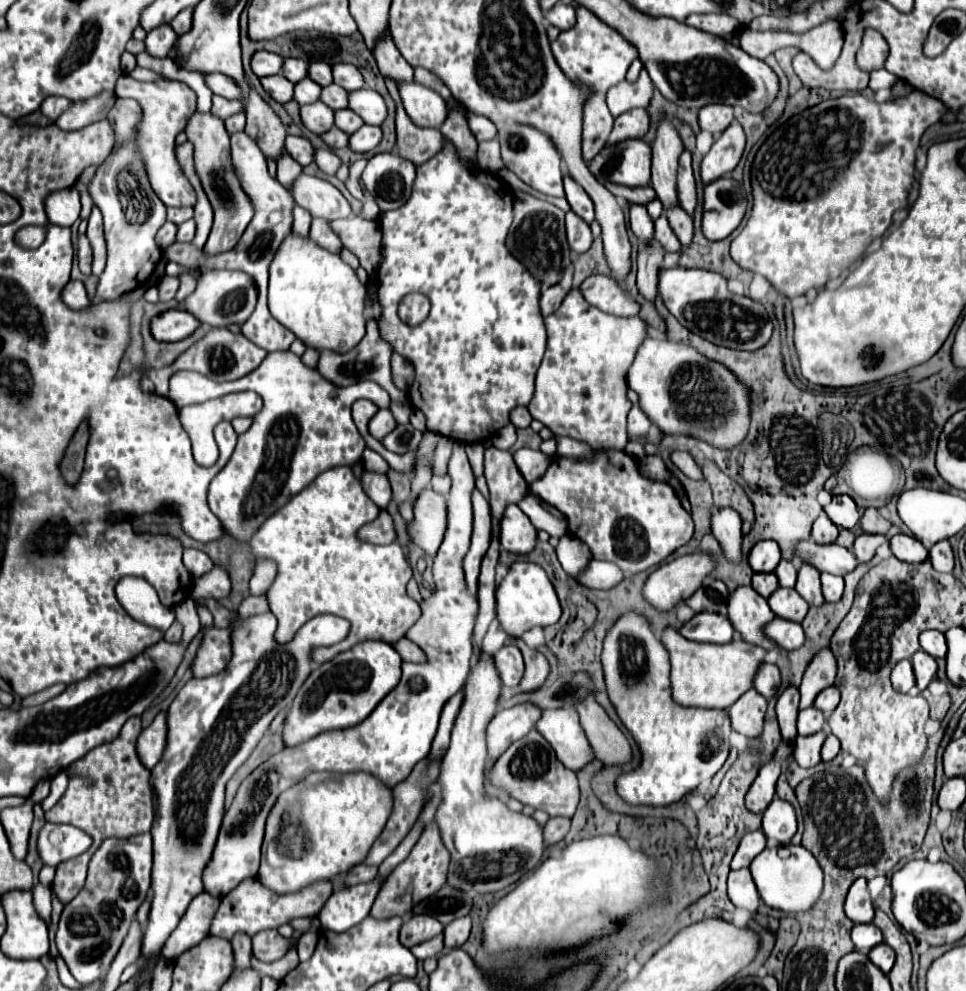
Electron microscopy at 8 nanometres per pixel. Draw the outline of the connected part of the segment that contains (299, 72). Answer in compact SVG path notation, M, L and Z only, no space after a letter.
M287 58L283 60L283 70L281 74L289 80L289 82L299 82L303 78L307 78L307 62L305 60L297 60L297 58Z

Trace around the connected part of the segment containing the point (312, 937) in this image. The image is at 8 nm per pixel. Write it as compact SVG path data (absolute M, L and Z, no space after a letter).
M305 932L301 934L299 938L299 944L297 944L297 950L299 950L299 960L305 962L311 958L313 950L315 950L315 944L317 944L317 932Z

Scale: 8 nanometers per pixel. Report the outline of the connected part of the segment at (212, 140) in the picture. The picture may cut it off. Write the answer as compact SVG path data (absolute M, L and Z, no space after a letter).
M199 112L191 116L185 128L185 134L187 134L187 140L195 146L195 168L211 200L211 206L215 210L215 222L209 234L209 240L205 244L205 250L209 254L231 250L239 242L247 224L251 222L253 206L235 176L235 170L231 164L231 152L229 152L229 134L225 130L223 120L215 118L213 114L199 114Z

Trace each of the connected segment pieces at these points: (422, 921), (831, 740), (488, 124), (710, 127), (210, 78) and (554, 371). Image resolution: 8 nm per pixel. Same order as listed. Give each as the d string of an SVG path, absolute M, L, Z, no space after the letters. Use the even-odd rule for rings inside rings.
M415 914L407 922L403 922L401 932L399 932L399 940L403 946L411 948L423 940L437 936L441 930L443 930L443 926L439 924L439 920L431 918L429 914Z
M829 734L827 740L825 740L825 744L823 744L823 748L821 748L821 760L823 760L823 762L829 762L829 760L833 760L837 754L839 754L839 740L837 740L833 734Z
M467 112L467 120L469 120L469 128L473 132L473 136L483 142L483 140L491 140L497 136L497 128L495 124L489 120L489 118L483 118L483 116L477 116L477 114L471 114Z
M709 104L699 110L699 128L719 136L733 120L733 108L727 104Z
M207 74L205 84L213 94L219 94L219 96L229 98L229 100L241 100L239 86L235 84L233 78L229 78L225 74Z
M571 290L561 302L559 310L553 312L545 320L547 328L547 350L545 358L539 366L535 380L535 394L529 402L529 412L535 420L543 422L555 436L569 436L579 442L589 444L593 450L623 450L627 446L627 414L631 410L631 402L627 398L627 372L635 360L635 354L643 340L647 338L649 324L639 318L619 318L601 312L591 306L581 290Z

